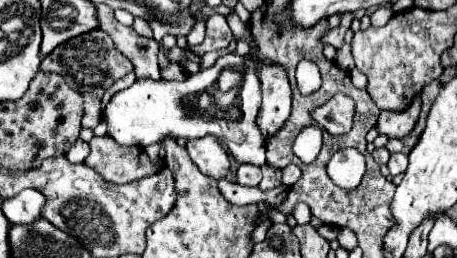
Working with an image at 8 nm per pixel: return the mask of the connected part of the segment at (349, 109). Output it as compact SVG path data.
M345 94L332 96L324 106L312 112L312 118L320 128L330 134L346 134L352 128L352 114L355 113L355 103Z

